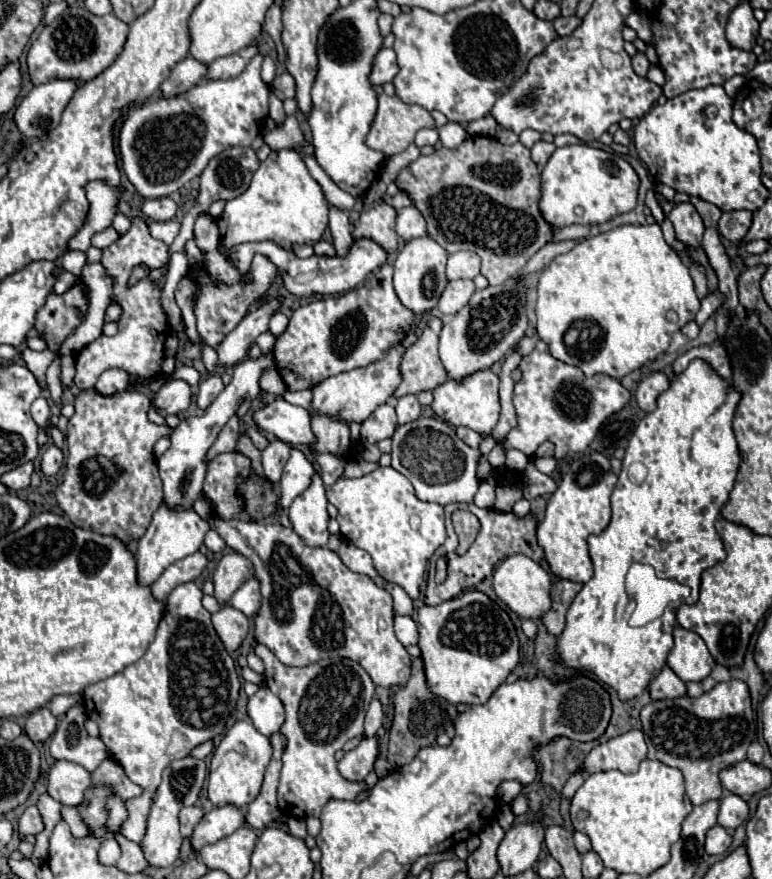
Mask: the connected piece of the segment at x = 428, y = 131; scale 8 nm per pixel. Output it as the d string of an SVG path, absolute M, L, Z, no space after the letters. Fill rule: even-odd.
M424 128L416 134L416 146L422 148L422 146L434 146L438 142L438 132L434 128Z

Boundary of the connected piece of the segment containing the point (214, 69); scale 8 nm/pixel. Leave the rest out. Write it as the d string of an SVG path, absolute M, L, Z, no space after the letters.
M250 44L246 48L242 48L238 54L230 54L230 56L222 56L218 60L214 60L208 66L208 78L216 78L216 80L226 80L226 78L234 78L238 76L246 64L252 60L252 56L258 52L258 44Z

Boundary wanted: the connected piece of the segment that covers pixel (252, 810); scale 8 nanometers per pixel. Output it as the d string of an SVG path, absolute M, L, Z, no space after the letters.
M272 734L270 742L274 748L274 756L266 768L262 790L256 796L256 800L246 806L246 822L254 830L264 830L266 826L270 826L272 822L276 822L282 816L282 812L276 806L276 792L278 792L278 780L280 780L280 770L282 770L282 754L286 748L286 738L282 734Z

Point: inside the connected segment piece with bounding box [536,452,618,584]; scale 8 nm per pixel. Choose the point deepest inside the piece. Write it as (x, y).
(580, 507)

